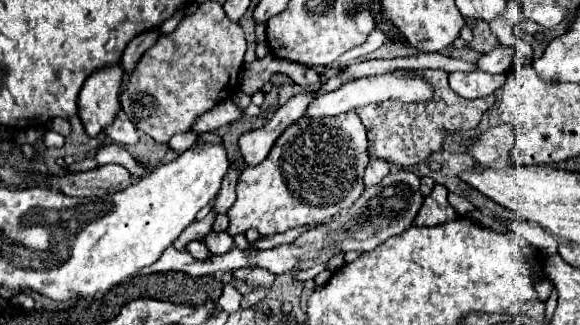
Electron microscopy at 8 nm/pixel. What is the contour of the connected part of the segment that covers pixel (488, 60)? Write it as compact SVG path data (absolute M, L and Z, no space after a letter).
M496 46L490 54L484 54L478 58L476 68L482 72L490 72L490 74L504 74L510 72L512 68L512 58L514 58L514 48L508 46Z

